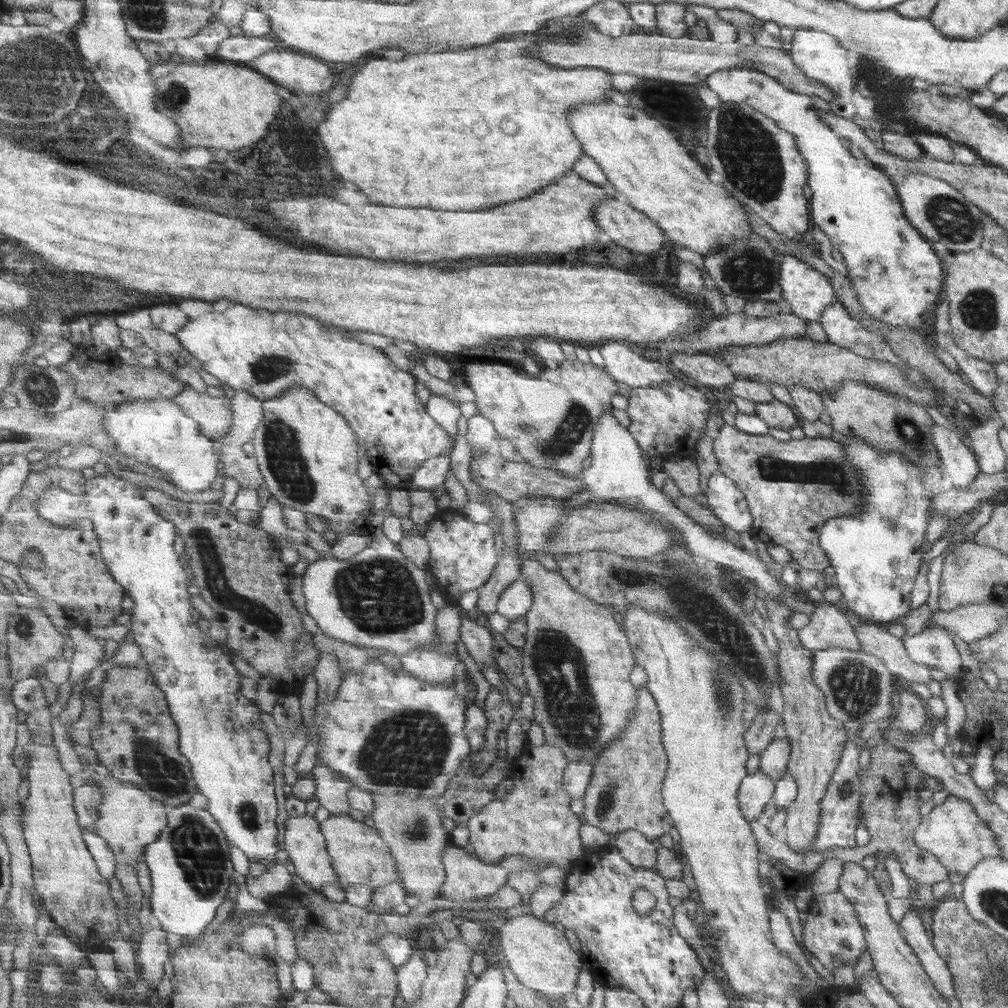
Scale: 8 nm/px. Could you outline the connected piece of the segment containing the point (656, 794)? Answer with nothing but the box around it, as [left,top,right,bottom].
[584,688,675,840]

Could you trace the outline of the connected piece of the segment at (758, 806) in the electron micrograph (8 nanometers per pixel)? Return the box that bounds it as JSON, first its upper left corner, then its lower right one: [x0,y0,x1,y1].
[740,770,775,820]

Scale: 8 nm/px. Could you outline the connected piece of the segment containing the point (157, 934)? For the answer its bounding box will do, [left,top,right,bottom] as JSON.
[139,927,170,988]

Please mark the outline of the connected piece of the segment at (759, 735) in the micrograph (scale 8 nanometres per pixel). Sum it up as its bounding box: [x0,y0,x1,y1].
[746,708,782,754]

